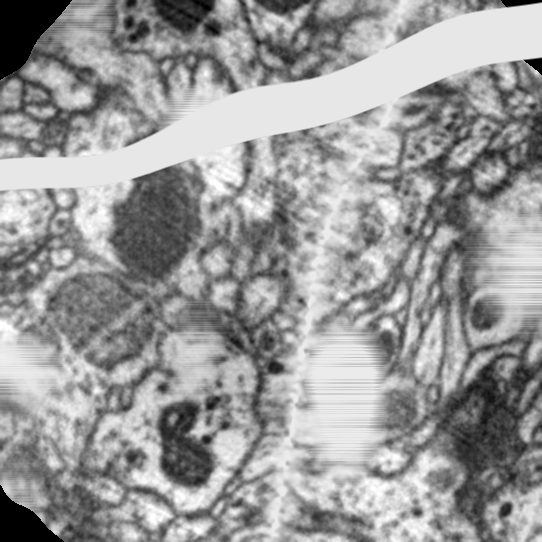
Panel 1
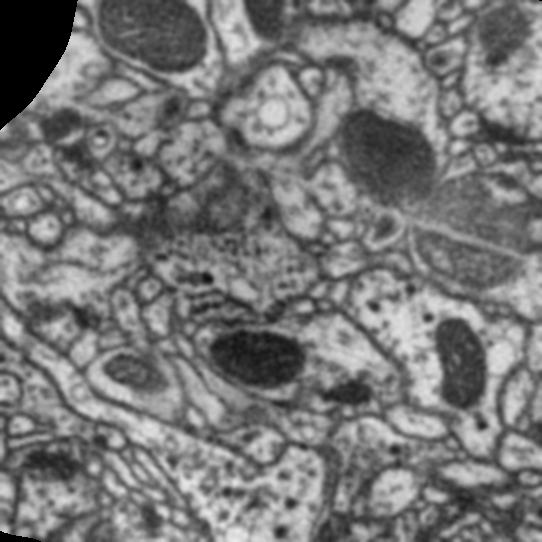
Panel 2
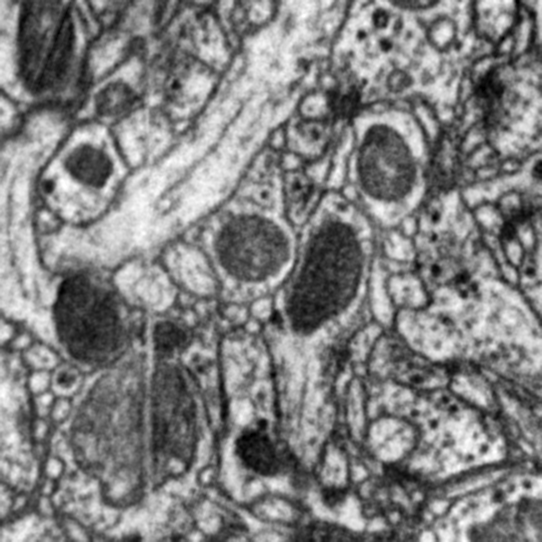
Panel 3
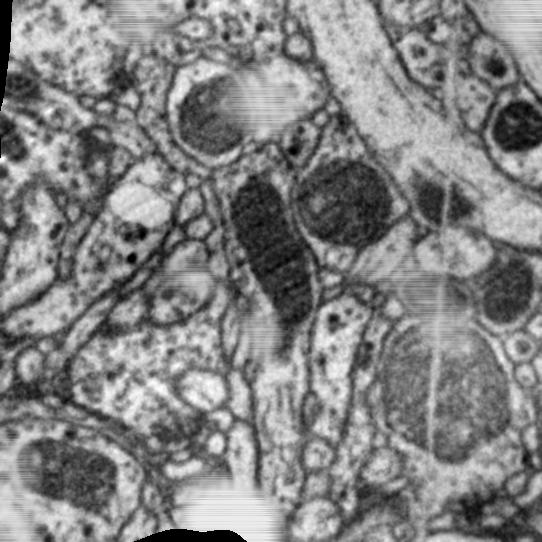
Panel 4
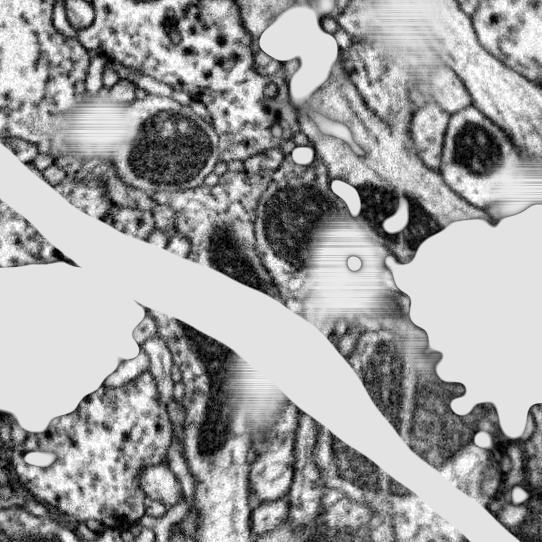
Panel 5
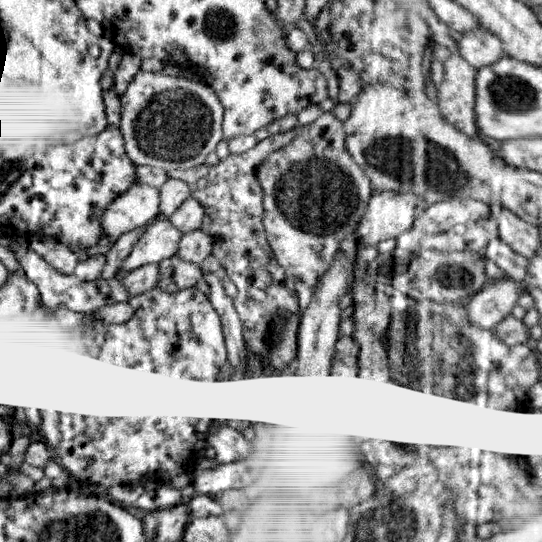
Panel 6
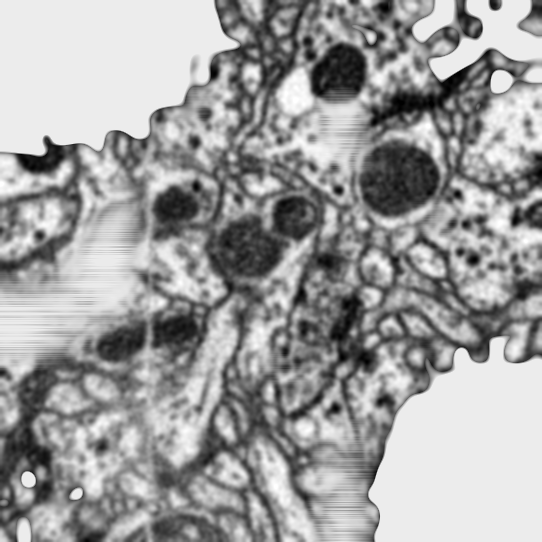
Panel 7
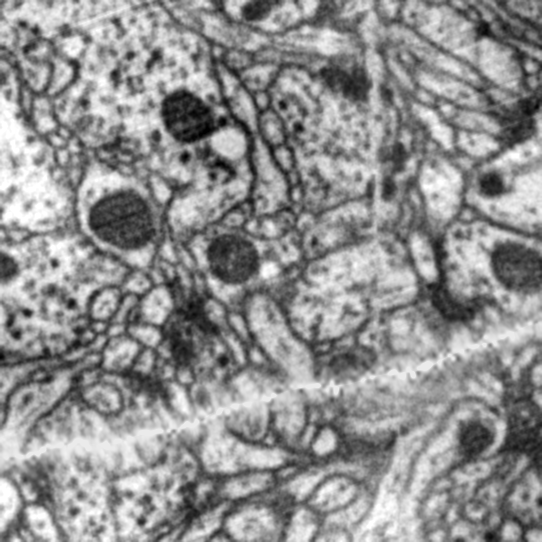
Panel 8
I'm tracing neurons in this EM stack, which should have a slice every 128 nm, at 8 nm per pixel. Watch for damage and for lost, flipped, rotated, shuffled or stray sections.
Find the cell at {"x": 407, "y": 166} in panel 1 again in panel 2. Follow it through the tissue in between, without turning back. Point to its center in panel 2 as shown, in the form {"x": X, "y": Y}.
{"x": 81, "y": 166}

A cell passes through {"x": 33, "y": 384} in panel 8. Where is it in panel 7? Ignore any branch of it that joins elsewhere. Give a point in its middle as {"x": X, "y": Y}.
{"x": 458, "y": 330}

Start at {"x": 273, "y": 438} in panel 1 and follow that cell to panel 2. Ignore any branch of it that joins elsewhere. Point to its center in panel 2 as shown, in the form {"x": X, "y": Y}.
{"x": 411, "y": 420}

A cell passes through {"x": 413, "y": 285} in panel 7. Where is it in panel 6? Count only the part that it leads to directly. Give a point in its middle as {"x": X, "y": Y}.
{"x": 125, "y": 244}

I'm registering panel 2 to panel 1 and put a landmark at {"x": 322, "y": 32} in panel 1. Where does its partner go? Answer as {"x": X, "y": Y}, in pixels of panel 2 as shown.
{"x": 161, "y": 105}

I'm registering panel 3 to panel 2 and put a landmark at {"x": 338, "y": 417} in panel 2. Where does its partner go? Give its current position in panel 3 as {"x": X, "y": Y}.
{"x": 360, "y": 356}

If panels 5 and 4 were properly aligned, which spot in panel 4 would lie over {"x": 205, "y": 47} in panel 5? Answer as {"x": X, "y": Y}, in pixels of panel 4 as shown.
{"x": 256, "y": 15}

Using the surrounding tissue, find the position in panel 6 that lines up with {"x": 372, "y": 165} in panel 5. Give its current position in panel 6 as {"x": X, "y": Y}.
{"x": 389, "y": 119}

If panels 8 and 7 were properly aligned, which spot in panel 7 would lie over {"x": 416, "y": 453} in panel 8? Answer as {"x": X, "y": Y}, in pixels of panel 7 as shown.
{"x": 132, "y": 421}

